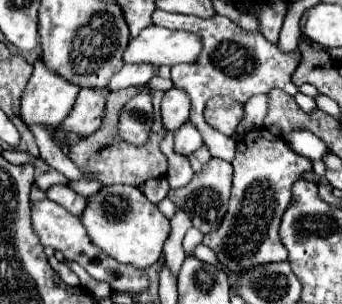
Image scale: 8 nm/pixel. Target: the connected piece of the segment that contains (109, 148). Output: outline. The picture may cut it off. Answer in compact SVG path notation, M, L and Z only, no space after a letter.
M129 87L129 89L123 89L123 91L109 91L107 97L105 97L105 101L109 101L109 107L107 107L105 115L101 117L99 131L93 137L89 137L89 139L77 143L75 147L71 147L69 157L83 171L85 177L95 179L95 181L99 181L103 185L129 183L129 185L135 185L135 187L139 187L141 183L145 183L149 179L165 177L165 173L167 173L167 157L159 149L159 141L165 135L165 129L161 125L161 111L159 111L163 91L153 91L153 127L151 127L151 133L149 133L149 143L145 143L145 147L133 147L131 143L125 143L119 137L119 131L117 131L117 119L119 119L121 107L133 95L137 95L137 91L141 91L141 87Z

